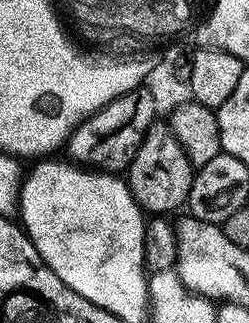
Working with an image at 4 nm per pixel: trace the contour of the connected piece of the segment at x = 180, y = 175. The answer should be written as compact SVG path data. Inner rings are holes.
M156 123L145 131L137 155L133 155L131 164L125 170L125 180L131 189L133 199L147 215L171 215L174 209L183 209L188 204L193 166L185 155L181 143L173 135L170 124Z

